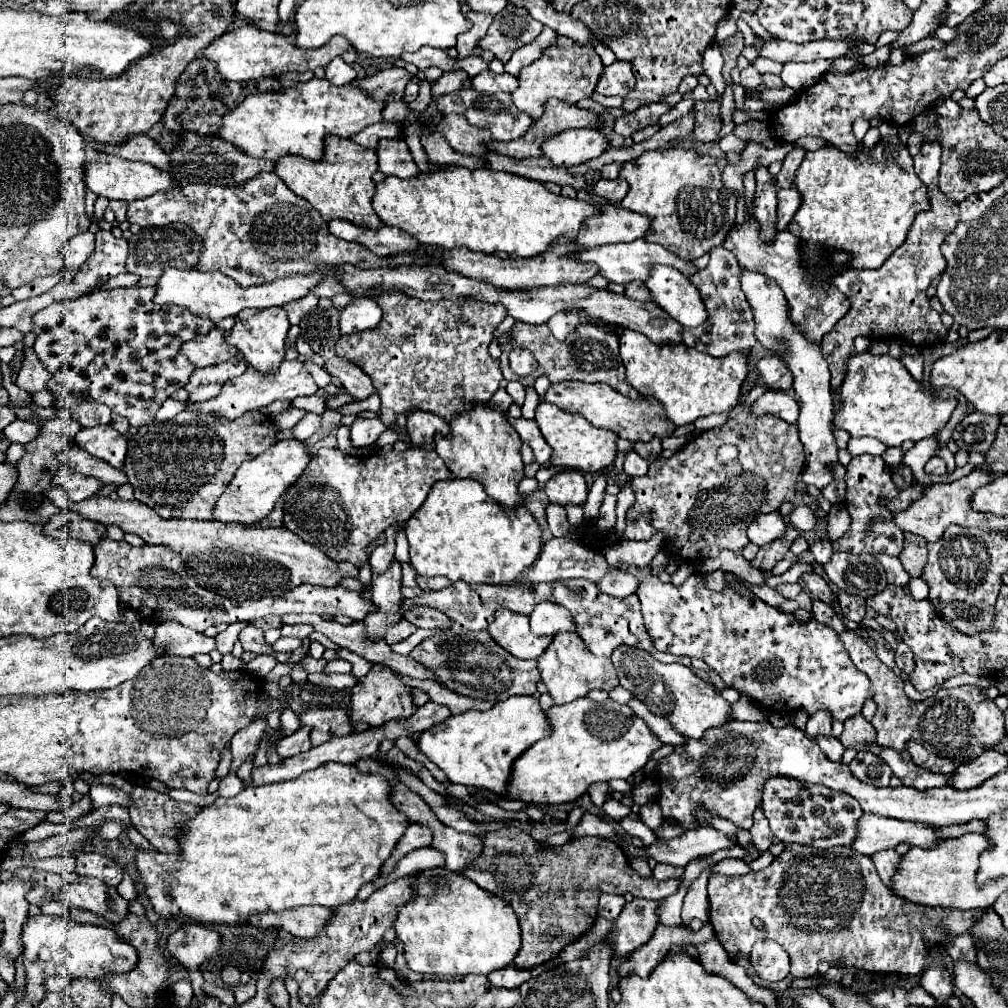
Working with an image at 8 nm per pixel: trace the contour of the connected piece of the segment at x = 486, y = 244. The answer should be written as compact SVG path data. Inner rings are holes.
M447 167L413 179L387 177L377 185L373 209L385 225L411 233L421 245L467 247L471 251L507 253L511 257L543 253L559 237L575 241L583 221L601 213L601 207L555 195L539 181L505 171L465 167Z

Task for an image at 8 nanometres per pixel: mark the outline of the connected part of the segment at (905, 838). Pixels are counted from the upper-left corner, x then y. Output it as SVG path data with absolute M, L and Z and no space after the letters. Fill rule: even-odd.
M865 813L859 819L857 827L859 837L851 847L861 855L879 853L883 849L895 849L899 843L931 849L945 839L931 825L927 827L923 823L905 823L899 819L887 819L871 813Z

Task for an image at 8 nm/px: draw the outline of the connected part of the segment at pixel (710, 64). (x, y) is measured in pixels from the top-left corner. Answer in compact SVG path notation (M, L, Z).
M716 45L707 47L703 53L702 67L720 96L725 90L725 80L721 73L723 66L724 58L719 47Z

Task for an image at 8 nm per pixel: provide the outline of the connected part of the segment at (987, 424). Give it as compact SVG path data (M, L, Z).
M975 411L955 427L953 439L963 451L985 453L995 439L997 427L999 427L999 417Z

